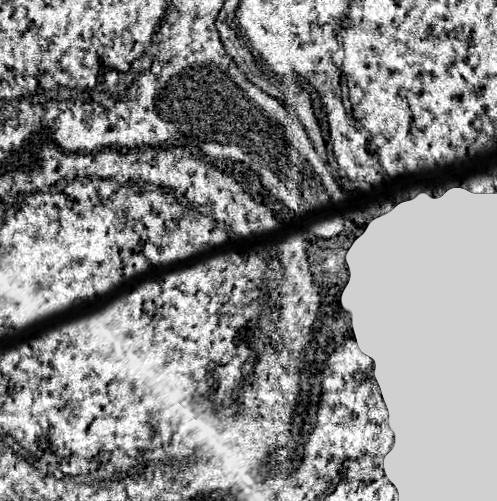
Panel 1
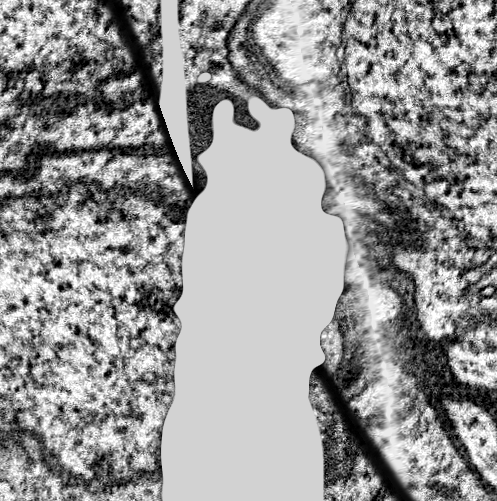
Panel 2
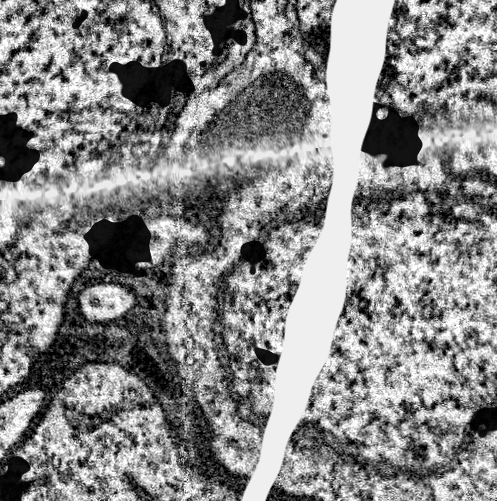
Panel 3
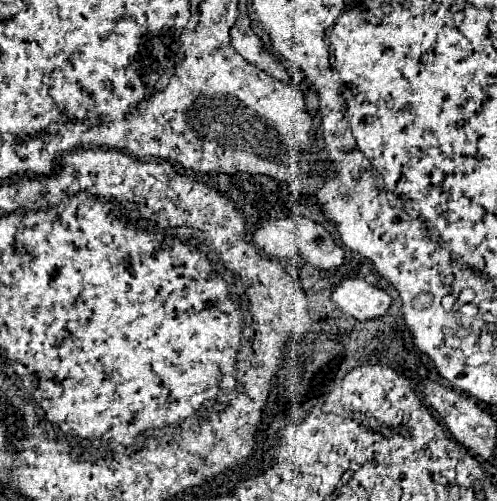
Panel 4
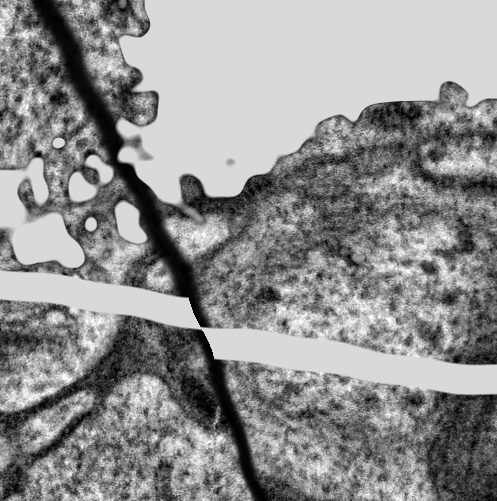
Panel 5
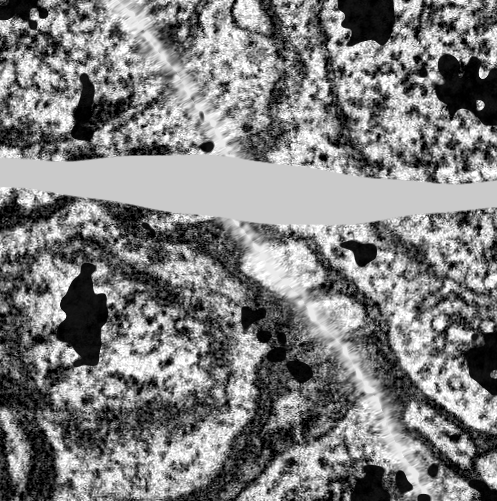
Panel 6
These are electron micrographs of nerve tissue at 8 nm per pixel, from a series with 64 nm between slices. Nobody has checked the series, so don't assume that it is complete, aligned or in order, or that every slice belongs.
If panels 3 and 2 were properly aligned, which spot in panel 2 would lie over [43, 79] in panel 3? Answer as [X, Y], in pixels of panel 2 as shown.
[445, 76]

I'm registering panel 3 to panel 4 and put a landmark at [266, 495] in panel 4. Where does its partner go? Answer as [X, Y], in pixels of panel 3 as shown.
[212, 493]

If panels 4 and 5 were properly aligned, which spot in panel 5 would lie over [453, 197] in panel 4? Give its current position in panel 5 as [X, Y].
[60, 181]

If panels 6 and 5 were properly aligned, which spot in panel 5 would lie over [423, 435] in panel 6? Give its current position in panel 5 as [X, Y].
[80, 418]

